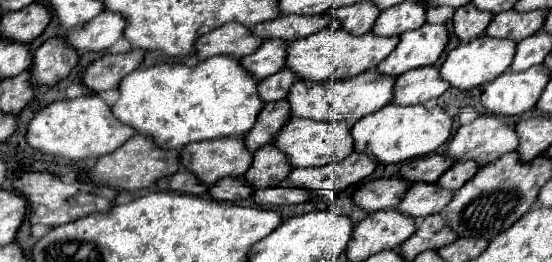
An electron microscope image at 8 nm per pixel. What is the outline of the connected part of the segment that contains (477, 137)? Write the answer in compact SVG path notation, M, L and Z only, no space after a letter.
M479 116L473 124L461 126L447 146L447 154L457 162L475 160L481 166L497 160L519 146L515 128L495 116Z

